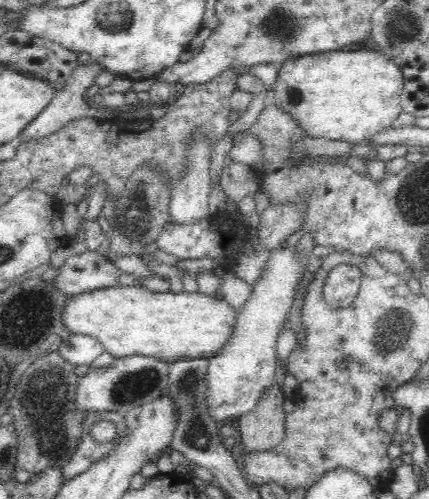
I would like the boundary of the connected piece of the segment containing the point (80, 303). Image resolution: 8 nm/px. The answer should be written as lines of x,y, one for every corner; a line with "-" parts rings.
117,285
107,287
83,295
69,298
65,304
62,320
65,327
73,334
96,337
104,347
104,351
114,358
131,355
145,355
165,361
169,365
183,359
213,359
223,351
223,347
231,339
238,310
225,302
225,297
215,294
206,295
200,292
151,293
143,287

